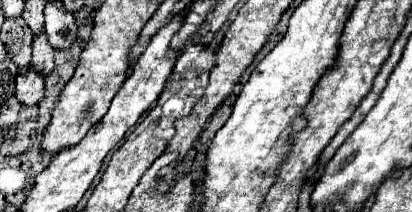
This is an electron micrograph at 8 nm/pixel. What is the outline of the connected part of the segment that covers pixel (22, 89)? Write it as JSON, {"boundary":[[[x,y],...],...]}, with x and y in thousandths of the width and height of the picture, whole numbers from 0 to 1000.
{"boundary":[[[78,321],[53,330],[39,368],[39,462],[53,500],[83,509],[107,453],[107,377]]]}

